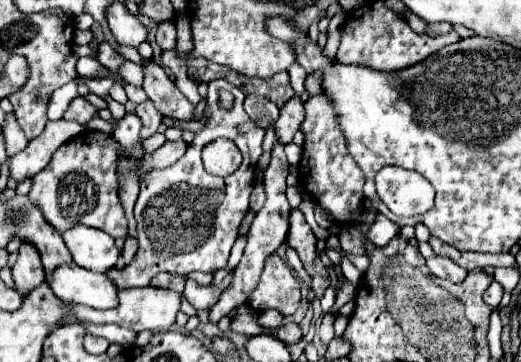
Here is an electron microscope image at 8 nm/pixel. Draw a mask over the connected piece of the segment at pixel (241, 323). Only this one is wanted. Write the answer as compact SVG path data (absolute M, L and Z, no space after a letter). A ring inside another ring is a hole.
M241 305L235 313L235 317L231 317L231 329L237 333L245 333L245 335L255 335L255 333L271 333L273 329L263 329L257 323L259 313L255 313L249 305Z

